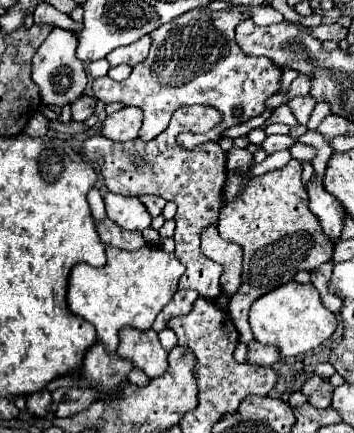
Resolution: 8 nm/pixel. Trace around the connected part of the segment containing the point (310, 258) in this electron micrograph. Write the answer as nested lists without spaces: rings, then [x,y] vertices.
[[[291,160],[287,166],[251,178],[241,194],[221,208],[217,222],[219,236],[243,248],[243,284],[229,302],[229,316],[239,330],[239,340],[249,344],[253,332],[249,326],[249,308],[263,294],[293,280],[299,270],[315,270],[331,260],[333,242],[325,238],[317,216],[309,210],[307,190],[301,184],[301,164]]]

